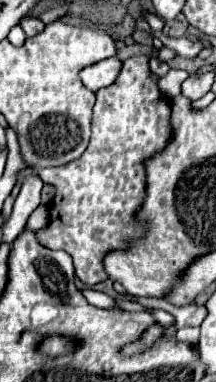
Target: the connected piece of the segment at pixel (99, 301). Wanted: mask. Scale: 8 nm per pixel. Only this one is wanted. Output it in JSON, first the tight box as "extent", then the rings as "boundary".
{"extent":[82,287,116,307],"boundary":[[[86,287],[86,289],[82,289],[82,295],[88,299],[88,303],[92,303],[96,307],[116,307],[114,301],[112,301],[112,297],[108,297],[106,293],[100,293],[96,289]]]}

